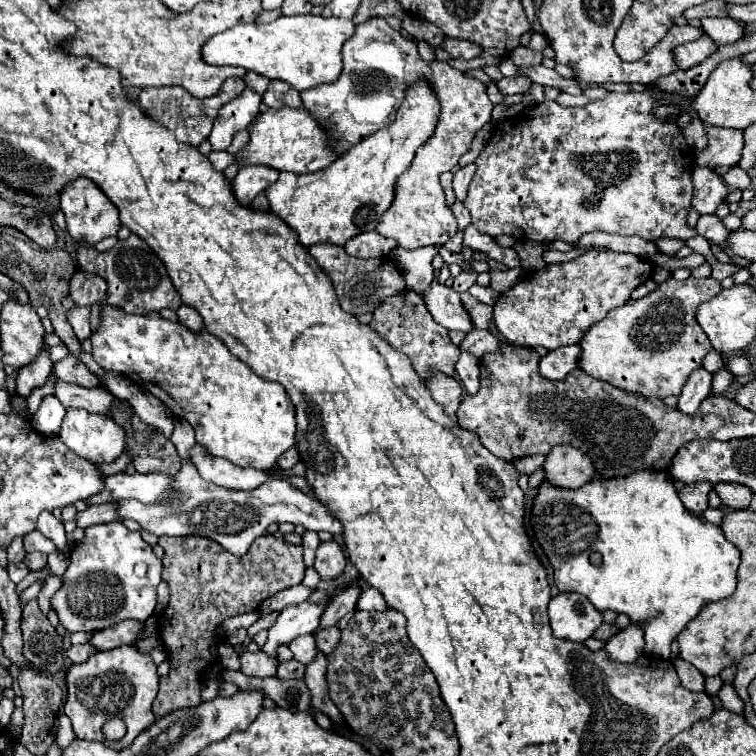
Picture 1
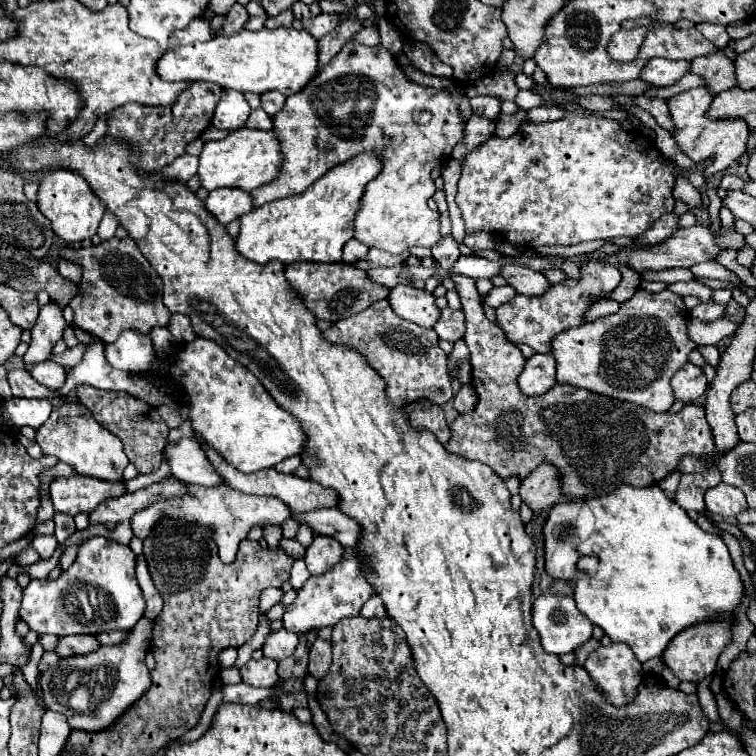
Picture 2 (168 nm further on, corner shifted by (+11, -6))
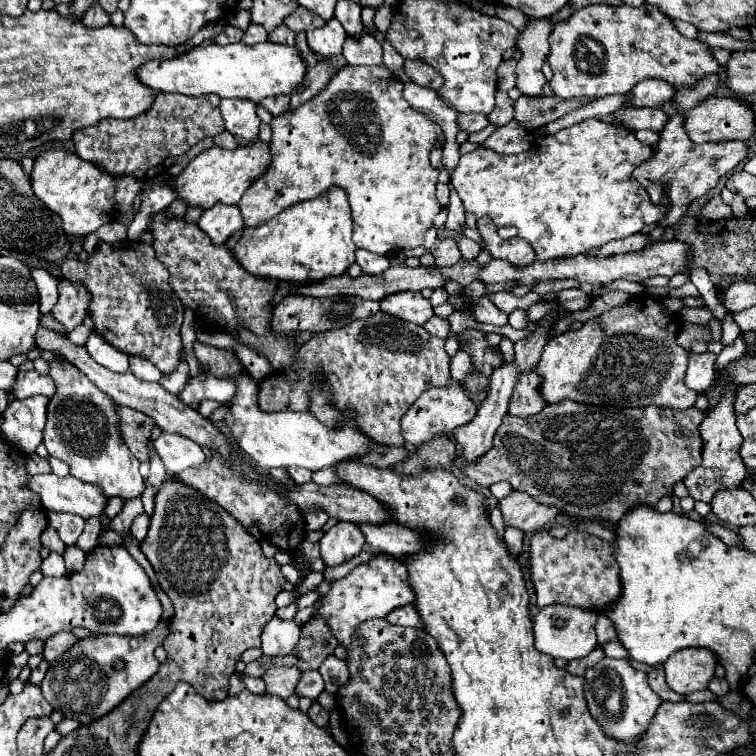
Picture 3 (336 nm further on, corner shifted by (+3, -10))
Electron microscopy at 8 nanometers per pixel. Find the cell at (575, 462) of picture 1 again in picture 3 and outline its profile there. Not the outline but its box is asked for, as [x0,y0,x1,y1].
[496,492,558,532]

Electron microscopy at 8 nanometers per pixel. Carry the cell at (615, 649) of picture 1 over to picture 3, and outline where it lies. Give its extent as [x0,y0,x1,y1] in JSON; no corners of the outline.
[584,658,662,746]

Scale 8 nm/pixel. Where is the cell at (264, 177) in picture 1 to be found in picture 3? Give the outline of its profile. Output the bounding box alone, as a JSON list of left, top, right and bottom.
[198,204,244,246]

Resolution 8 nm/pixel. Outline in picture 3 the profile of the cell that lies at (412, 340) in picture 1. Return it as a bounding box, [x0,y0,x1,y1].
[258,312,450,446]

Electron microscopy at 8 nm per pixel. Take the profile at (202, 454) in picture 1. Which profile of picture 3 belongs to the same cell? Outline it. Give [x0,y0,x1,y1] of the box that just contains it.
[154,432,206,474]

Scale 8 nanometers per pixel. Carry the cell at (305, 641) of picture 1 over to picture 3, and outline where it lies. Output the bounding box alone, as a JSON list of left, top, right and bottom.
[262,616,300,656]

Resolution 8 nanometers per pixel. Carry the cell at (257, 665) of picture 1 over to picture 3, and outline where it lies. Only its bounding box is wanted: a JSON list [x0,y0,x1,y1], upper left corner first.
[262,666,302,700]

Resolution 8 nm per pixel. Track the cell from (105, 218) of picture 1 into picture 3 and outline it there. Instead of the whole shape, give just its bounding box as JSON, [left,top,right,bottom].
[30,150,116,236]

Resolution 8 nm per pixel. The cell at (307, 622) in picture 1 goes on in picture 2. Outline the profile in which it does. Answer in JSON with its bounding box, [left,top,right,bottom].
[282,556,374,634]

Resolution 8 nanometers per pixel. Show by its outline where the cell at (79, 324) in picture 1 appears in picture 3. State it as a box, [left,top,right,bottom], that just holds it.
[60,240,184,374]

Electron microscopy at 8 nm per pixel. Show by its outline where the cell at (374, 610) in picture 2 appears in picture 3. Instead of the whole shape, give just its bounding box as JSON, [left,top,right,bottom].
[386,604,424,628]

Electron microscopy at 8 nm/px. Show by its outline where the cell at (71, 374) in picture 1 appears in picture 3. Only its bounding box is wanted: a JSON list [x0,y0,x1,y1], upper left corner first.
[8,370,56,400]

